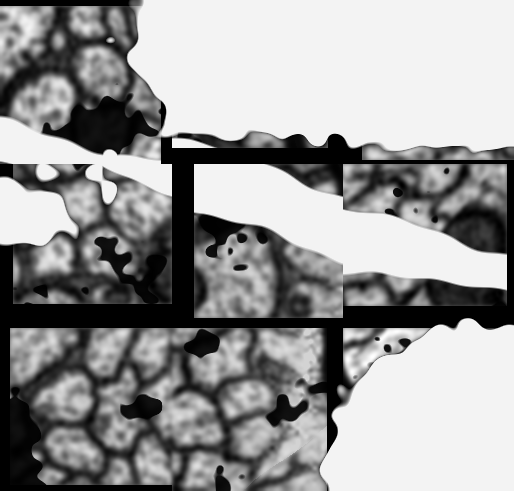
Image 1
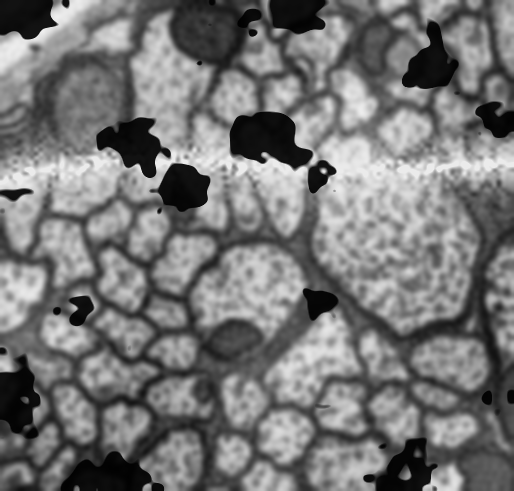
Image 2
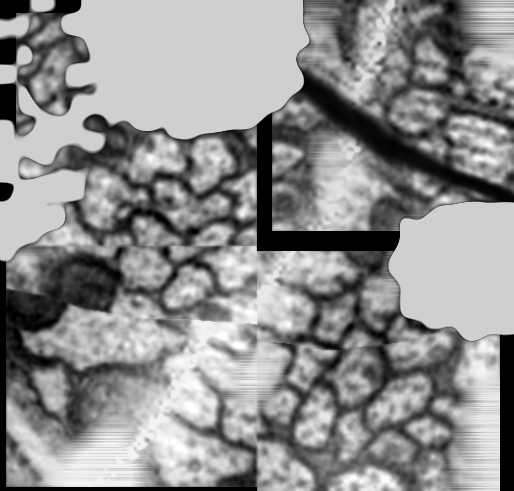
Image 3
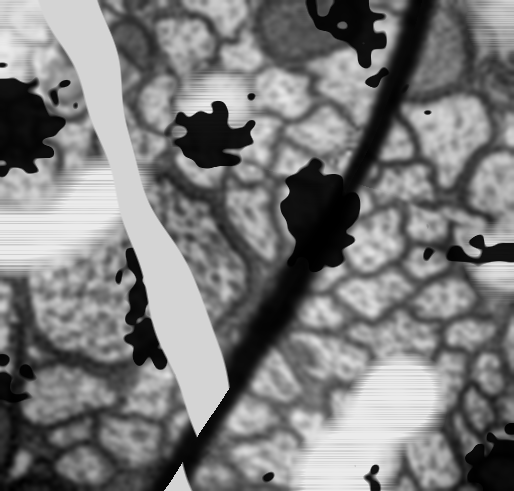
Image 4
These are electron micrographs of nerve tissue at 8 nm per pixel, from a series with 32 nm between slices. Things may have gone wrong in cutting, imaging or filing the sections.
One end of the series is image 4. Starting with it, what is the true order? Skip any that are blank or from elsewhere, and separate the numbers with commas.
4, 1, 3, 2

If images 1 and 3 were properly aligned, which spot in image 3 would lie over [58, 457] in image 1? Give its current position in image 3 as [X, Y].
[414, 407]

